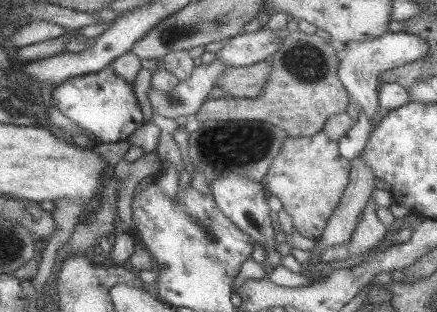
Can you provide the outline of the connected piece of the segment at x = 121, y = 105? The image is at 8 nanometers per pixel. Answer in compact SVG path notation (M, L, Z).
M110 67L103 70L74 76L64 80L59 86L52 89L52 102L58 110L70 118L76 126L92 132L100 142L118 142L127 138L143 125L140 106L134 96L131 84L125 82L114 73Z

